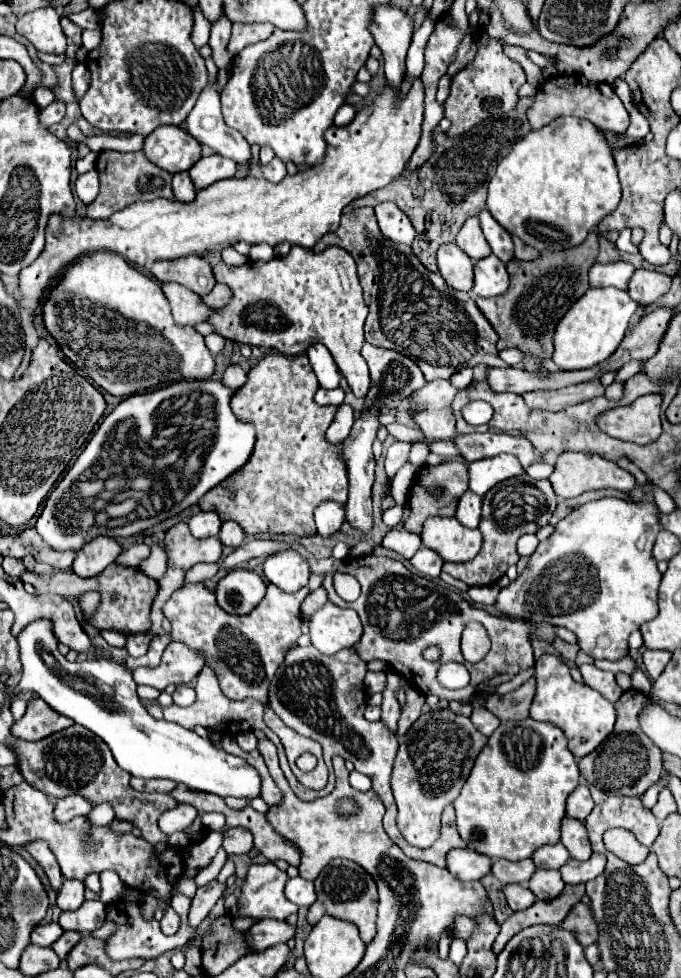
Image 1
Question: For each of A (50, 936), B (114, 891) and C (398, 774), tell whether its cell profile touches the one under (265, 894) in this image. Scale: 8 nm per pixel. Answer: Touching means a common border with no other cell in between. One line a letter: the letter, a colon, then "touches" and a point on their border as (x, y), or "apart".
A: apart
B: apart
C: apart

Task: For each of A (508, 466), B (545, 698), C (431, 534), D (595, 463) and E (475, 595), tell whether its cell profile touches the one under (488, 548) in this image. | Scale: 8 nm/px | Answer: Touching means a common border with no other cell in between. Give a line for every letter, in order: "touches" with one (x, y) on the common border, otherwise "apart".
A: touches (503, 480)
B: apart
C: touches (477, 552)
D: touches (553, 489)
E: touches (483, 585)

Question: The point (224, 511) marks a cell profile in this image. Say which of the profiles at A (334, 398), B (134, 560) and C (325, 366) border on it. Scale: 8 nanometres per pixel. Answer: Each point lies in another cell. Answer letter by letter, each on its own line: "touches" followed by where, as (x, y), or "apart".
A: touches (321, 404)
B: apart
C: touches (313, 369)

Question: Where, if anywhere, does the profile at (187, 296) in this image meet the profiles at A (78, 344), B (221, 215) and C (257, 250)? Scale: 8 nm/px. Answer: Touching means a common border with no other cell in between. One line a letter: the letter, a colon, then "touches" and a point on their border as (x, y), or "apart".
A: touches (171, 310)
B: apart
C: apart

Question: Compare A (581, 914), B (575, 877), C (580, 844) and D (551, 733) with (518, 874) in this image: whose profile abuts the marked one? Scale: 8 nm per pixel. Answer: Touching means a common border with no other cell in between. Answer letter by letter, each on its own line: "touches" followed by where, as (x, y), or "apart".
A: apart
B: apart
C: apart
D: touches (512, 860)

